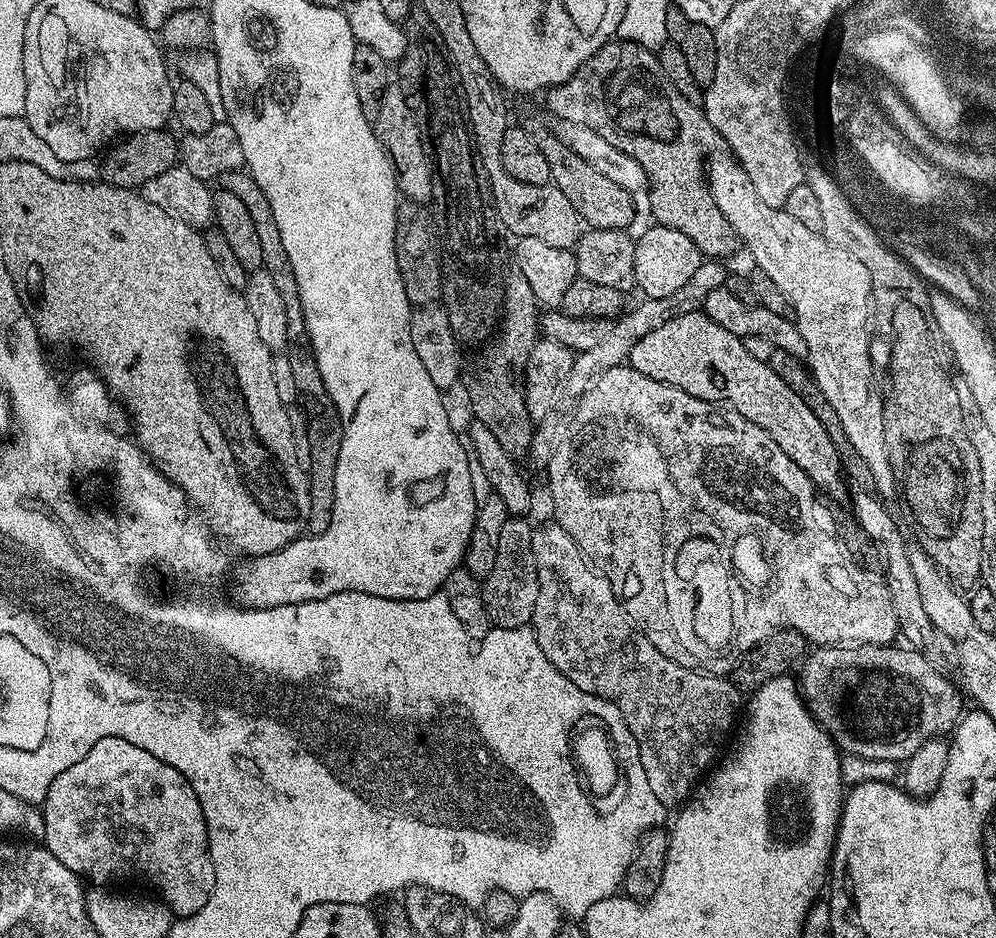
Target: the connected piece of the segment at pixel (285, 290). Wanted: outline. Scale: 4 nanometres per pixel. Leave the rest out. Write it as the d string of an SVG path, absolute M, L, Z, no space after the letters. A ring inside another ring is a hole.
M241 170L238 172L223 172L218 178L220 188L230 190L230 194L235 194L238 199L246 205L246 210L250 214L250 219L254 222L258 230L258 239L262 241L262 262L264 271L270 274L271 281L279 291L279 297L282 298L283 305L286 308L286 325L288 335L287 347L290 351L287 353L290 362L290 371L294 374L294 386L302 388L308 396L308 402L320 402L312 406L312 414L316 414L310 422L310 416L304 416L308 424L310 442L310 468L308 470L308 489L310 490L310 514L308 515L307 531L313 536L322 534L326 526L330 526L330 518L334 514L334 474L338 466L338 450L342 446L341 424L334 426L328 406L322 406L322 394L324 383L320 380L318 362L313 358L308 342L308 331L304 321L304 311L302 302L298 294L298 282L294 278L294 270L290 266L290 258L286 258L286 246L282 246L282 234L278 230L278 222L274 222L274 210L270 210L270 202L266 194L262 194L262 186L254 182L251 172Z

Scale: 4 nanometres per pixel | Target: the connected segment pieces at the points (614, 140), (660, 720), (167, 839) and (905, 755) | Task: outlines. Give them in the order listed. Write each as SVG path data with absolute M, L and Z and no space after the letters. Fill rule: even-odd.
M609 42L594 57L597 64L596 76L593 65L585 65L574 73L566 82L547 89L548 108L556 120L578 122L582 126L590 126L590 130L598 130L610 146L616 146L624 154L632 155L635 162L642 166L648 176L650 193L652 192L652 216L656 224L674 230L682 230L694 246L708 258L724 258L738 248L736 231L726 222L722 210L714 202L706 183L706 157L721 143L720 136L710 126L704 116L701 105L686 102L682 94L666 78L660 65L660 57L655 51L633 43Z
M549 522L537 527L532 534L532 549L540 585L530 627L536 632L542 654L546 654L548 661L570 678L578 690L586 690L618 706L626 726L630 726L640 743L642 766L650 790L654 790L654 798L668 810L683 805L721 755L720 747L740 708L740 689L731 679L705 674L695 668L681 668L678 662L659 652L628 619L612 583L589 563L574 538L570 538L560 524Z
M107 736L94 742L94 746L90 746L90 754L86 754L82 762L74 762L70 770L62 770L62 774L58 774L54 782L50 782L50 790L44 799L42 811L44 813L43 843L54 854L54 858L62 862L62 866L66 866L85 881L93 880L96 883L93 885L104 886L107 885L104 884L107 880L124 880L127 876L136 876L141 872L156 887L155 895L167 904L170 911L177 917L189 916L202 910L202 906L206 906L206 902L212 897L214 866L208 853L208 831L202 814L202 806L198 802L198 794L194 794L190 782L186 782L186 778L181 772L174 770L174 766L162 762L162 758L154 758L154 754L150 754L145 748L134 746L134 742L126 742L126 738L117 736Z
M879 644L820 646L815 649L816 653L813 651L803 661L799 669L801 672L800 676L798 675L798 687L809 712L832 737L841 753L848 755L849 752L850 755L856 756L857 761L907 762L928 740L947 737L962 719L961 689L956 689L920 653L923 651L913 650L908 646L896 647Z

